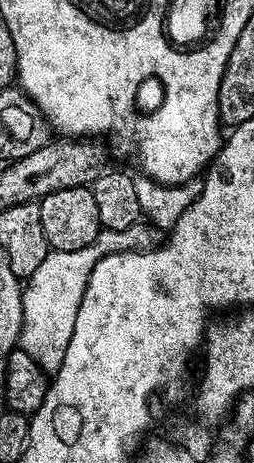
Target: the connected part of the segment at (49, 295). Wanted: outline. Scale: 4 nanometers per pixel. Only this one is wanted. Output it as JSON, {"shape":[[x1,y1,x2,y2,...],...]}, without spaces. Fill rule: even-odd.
{"shape":[[139,222,128,230,108,230,103,228,95,240,84,250,50,251,40,262,36,274,32,274,22,290,22,329,18,339,18,347,23,348,30,357,48,374,56,373,64,362,64,354,68,350,68,342,72,342,72,330,76,326,76,310,80,310,80,302,84,298,84,290,88,286,88,278,100,262,113,252,133,252,145,250,155,243,155,229,149,223]]}

